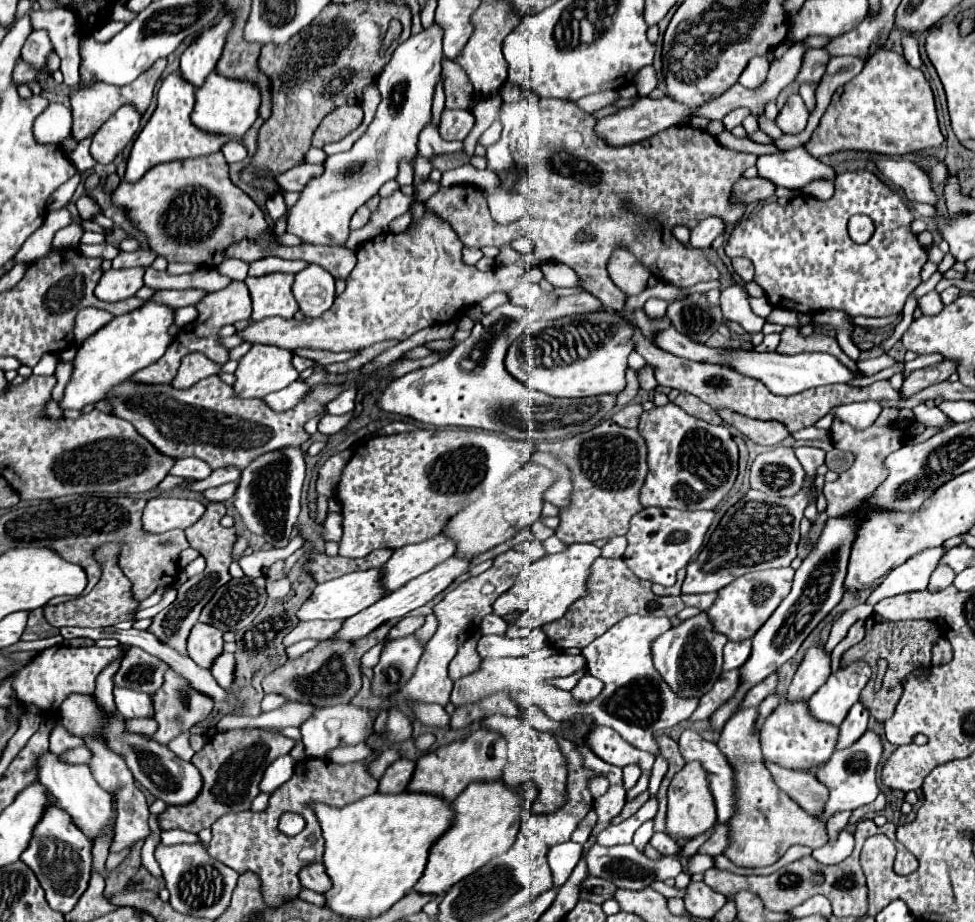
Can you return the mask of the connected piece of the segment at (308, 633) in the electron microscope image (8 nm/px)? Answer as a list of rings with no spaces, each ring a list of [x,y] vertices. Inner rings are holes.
[[[315,619],[315,621],[301,621],[287,637],[285,637],[285,645],[289,647],[291,643],[297,643],[301,639],[329,639],[333,637],[343,625],[343,619],[333,619],[333,621],[323,621],[323,619]]]

